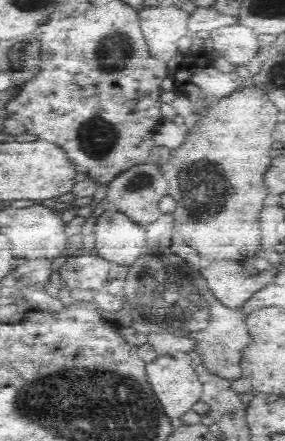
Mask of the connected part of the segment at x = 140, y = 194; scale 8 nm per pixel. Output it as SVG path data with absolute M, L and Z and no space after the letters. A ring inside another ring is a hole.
M150 162L143 163L131 167L130 170L110 182L107 185L106 199L110 208L126 215L136 225L146 229L163 214L160 211L159 203L165 195L168 195L168 187L168 182L158 165Z

